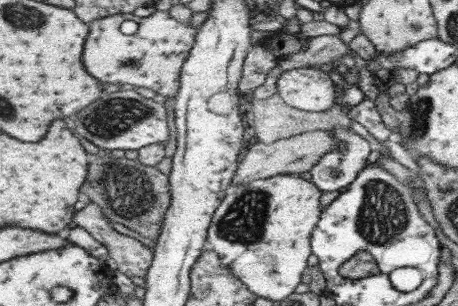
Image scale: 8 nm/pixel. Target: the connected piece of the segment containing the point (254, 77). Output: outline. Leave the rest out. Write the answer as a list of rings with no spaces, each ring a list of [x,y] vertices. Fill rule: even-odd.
[[[256,42],[245,60],[240,90],[244,92],[262,86],[268,72],[279,64],[280,61],[266,45],[263,45],[262,42]]]

